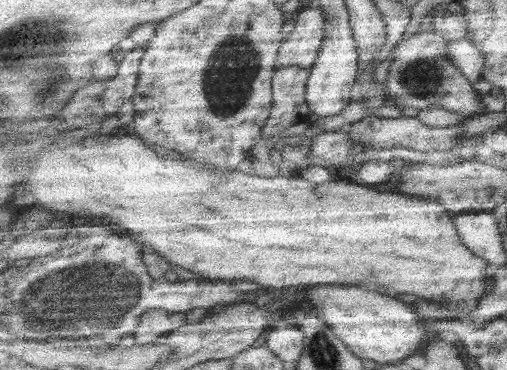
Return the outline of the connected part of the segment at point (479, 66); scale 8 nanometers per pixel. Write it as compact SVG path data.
M461 38L447 44L446 57L467 76L471 83L483 80L484 55L470 39Z

